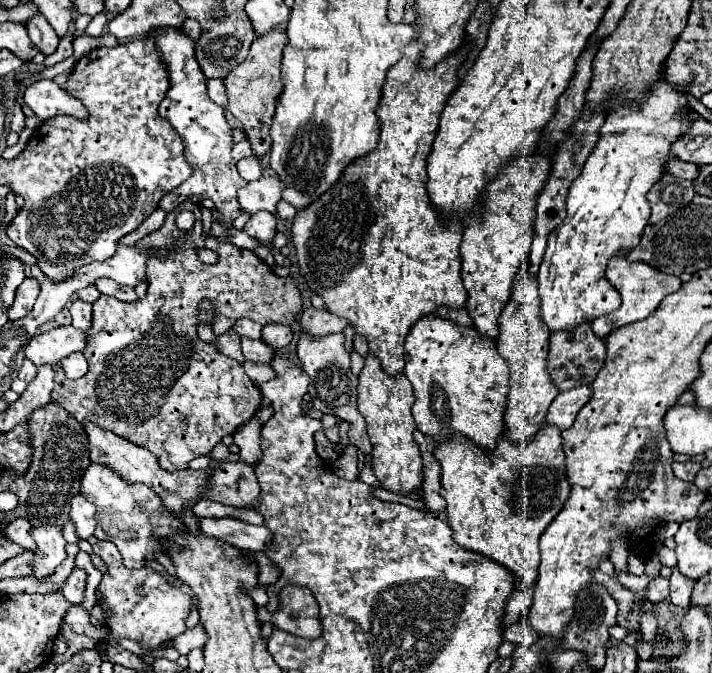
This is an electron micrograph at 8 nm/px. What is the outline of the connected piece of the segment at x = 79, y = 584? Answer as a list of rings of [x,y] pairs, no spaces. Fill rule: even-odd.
[[[79,568],[73,570],[73,574],[69,576],[69,580],[63,586],[63,596],[67,598],[67,602],[71,606],[79,606],[83,602],[83,592],[85,592],[85,584],[87,584],[87,574]]]

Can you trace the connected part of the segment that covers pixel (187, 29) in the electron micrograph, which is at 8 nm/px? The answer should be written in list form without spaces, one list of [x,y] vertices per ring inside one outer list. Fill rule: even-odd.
[[[187,18],[187,20],[183,22],[183,26],[181,26],[181,32],[183,32],[185,36],[189,36],[193,42],[197,42],[197,40],[199,40],[199,36],[201,36],[201,32],[203,32],[203,28],[201,28],[201,24],[199,24],[199,22],[195,22],[195,20]]]

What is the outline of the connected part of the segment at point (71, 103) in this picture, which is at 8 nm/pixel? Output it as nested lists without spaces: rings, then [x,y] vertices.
[[[53,80],[33,82],[25,90],[23,98],[25,98],[25,104],[41,120],[49,120],[55,116],[73,116],[77,120],[89,118],[89,112],[83,106],[83,102],[79,102],[77,98],[67,94],[67,90],[57,86]]]

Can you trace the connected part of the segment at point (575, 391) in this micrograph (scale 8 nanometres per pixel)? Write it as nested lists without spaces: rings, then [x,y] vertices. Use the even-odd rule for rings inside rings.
[[[587,384],[577,386],[577,388],[571,388],[571,390],[567,390],[567,392],[561,392],[561,394],[553,400],[553,404],[549,406],[549,412],[547,412],[545,420],[547,420],[549,424],[559,426],[561,430],[567,430],[567,428],[573,424],[577,412],[579,412],[589,400],[591,400],[591,386],[587,386]]]

